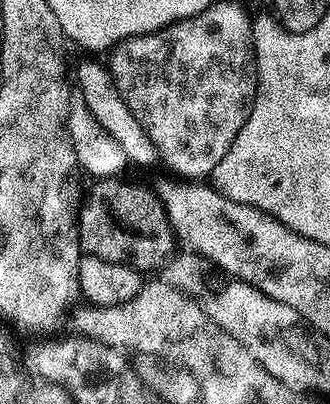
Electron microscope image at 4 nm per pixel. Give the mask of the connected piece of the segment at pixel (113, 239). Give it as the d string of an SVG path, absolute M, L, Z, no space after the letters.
M98 179L93 182L90 193L85 194L78 210L78 247L87 257L108 259L108 263L131 265L133 269L147 271L146 269L161 270L175 256L174 243L176 236L162 200L157 192L146 185L137 185L134 181L123 179Z

